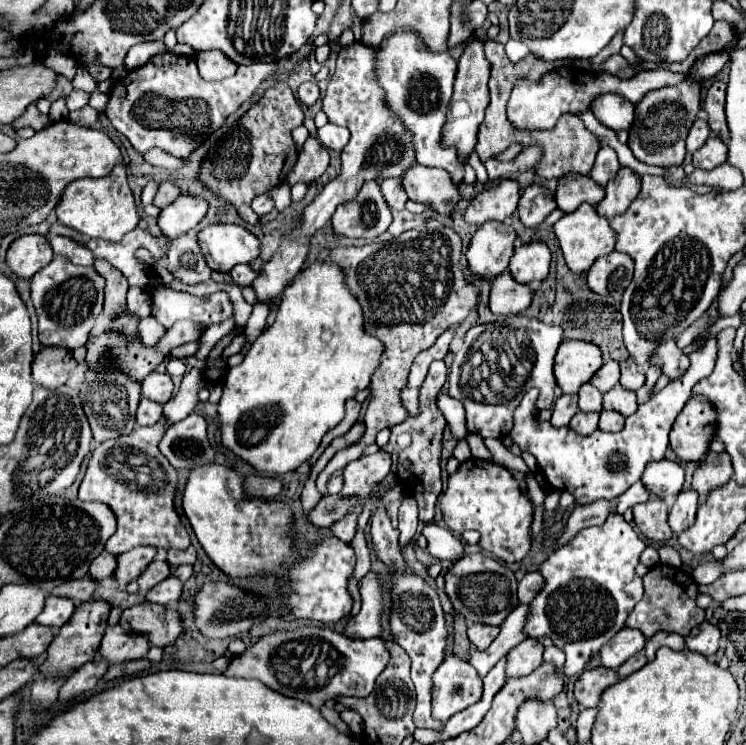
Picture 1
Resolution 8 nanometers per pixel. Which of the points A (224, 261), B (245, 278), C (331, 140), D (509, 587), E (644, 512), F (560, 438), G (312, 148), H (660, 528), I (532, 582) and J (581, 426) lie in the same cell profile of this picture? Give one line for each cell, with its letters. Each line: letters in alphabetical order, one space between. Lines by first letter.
A
B
C
D
E H
F
G
I
J

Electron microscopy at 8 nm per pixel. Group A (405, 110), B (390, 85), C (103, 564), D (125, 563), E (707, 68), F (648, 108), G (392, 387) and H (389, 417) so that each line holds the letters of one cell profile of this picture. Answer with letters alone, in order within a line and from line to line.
A B
C
D
E F
G H

